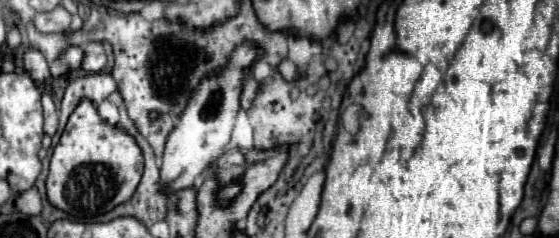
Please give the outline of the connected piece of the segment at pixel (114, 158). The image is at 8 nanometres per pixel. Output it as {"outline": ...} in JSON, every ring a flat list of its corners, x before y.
{"outline":[[82,100,52,152,46,194,54,208,74,218,88,220,130,200,142,178,142,166,142,152,134,138,120,128,108,126,100,120,96,106,90,104,90,100]]}

